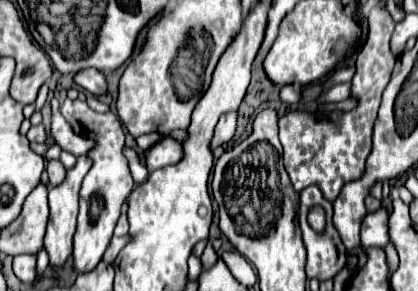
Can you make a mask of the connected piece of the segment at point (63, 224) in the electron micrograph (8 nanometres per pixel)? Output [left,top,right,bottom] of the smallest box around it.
[44,156,90,268]

